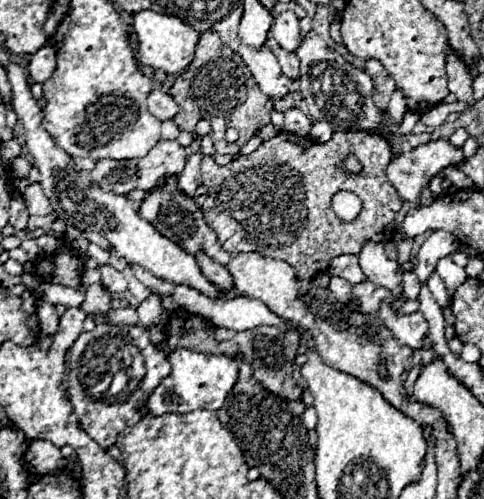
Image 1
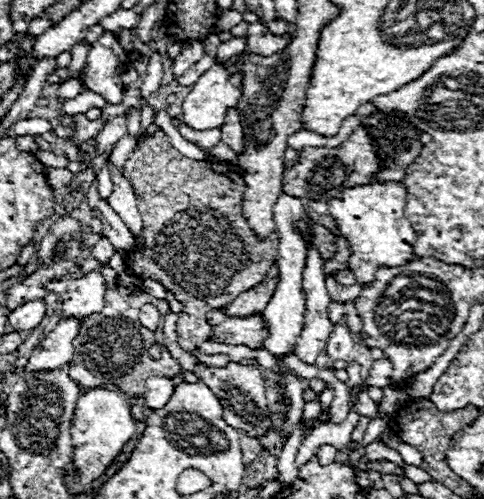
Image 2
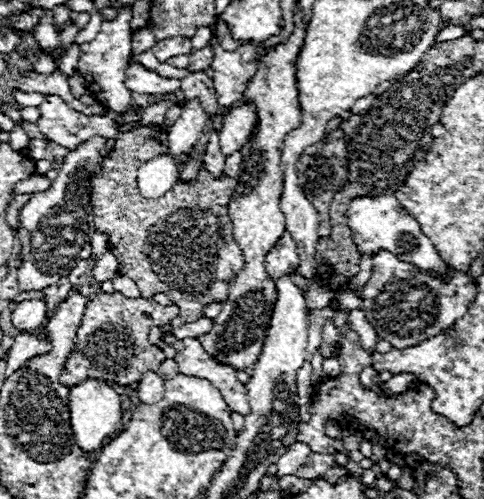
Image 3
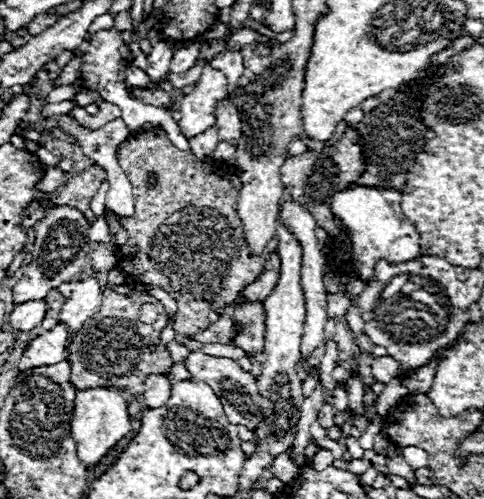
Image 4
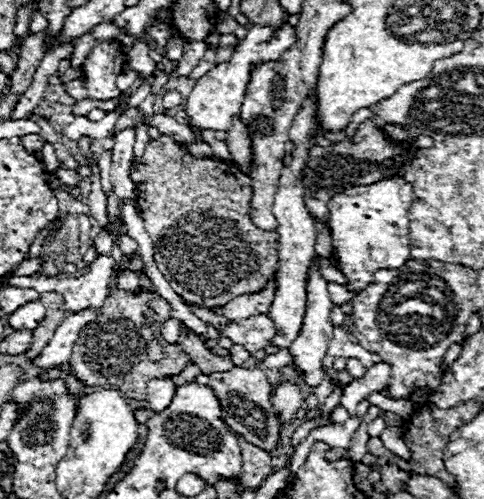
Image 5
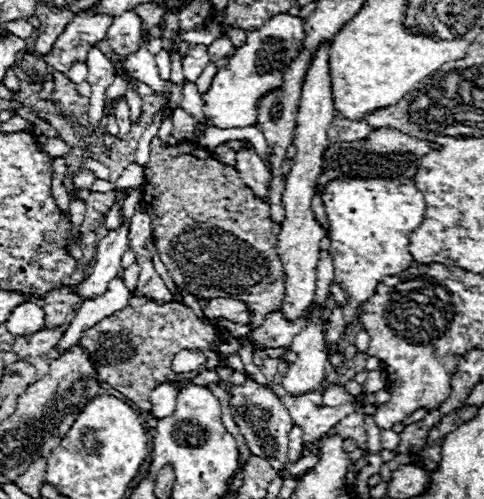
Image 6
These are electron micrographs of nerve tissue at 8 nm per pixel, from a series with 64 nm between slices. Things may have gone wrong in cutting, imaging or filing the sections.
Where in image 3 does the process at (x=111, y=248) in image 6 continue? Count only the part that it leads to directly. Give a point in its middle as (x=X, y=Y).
(x=40, y=463)

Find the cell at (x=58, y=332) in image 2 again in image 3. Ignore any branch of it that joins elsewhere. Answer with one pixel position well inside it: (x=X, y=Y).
(x=26, y=345)

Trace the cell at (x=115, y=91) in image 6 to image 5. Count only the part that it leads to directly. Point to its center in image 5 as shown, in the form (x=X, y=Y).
(x=126, y=80)

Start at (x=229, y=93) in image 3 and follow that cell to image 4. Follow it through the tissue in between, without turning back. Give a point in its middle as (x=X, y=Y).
(x=231, y=64)

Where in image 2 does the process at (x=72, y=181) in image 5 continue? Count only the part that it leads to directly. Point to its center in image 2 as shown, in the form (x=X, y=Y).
(x=57, y=178)

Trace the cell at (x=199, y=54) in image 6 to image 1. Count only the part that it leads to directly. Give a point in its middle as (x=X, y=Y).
(x=435, y=285)

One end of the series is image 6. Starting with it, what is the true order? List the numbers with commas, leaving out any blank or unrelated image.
6, 5, 2, 4, 1, 3

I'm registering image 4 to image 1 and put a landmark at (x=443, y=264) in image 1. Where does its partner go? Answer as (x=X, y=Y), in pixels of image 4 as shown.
(x=159, y=66)

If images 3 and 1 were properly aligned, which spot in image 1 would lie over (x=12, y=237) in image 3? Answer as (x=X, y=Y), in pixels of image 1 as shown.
(x=363, y=53)

